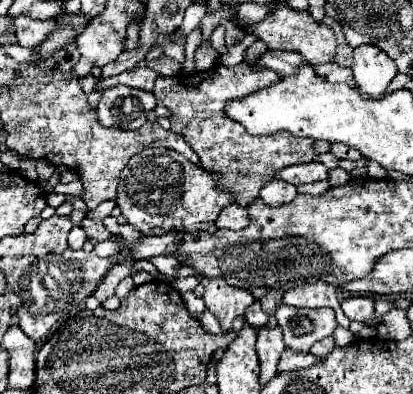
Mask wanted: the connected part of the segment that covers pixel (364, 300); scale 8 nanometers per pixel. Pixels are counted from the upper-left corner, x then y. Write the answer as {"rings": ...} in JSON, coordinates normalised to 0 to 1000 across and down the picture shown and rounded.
{"rings":[[[857,749],[828,764],[828,789],[847,815],[896,815],[910,805],[906,754],[896,749]]]}

